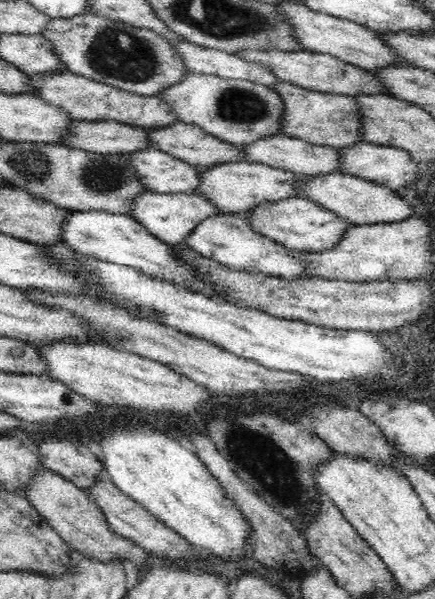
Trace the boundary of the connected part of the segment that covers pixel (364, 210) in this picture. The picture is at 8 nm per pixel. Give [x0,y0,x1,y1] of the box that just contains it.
[293,172,413,224]

